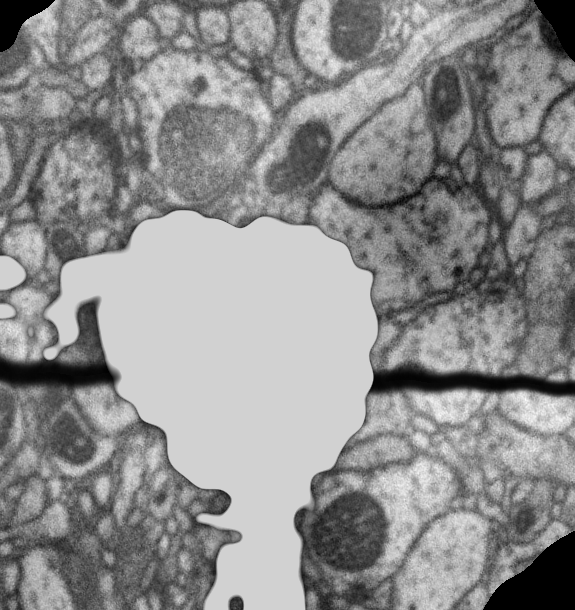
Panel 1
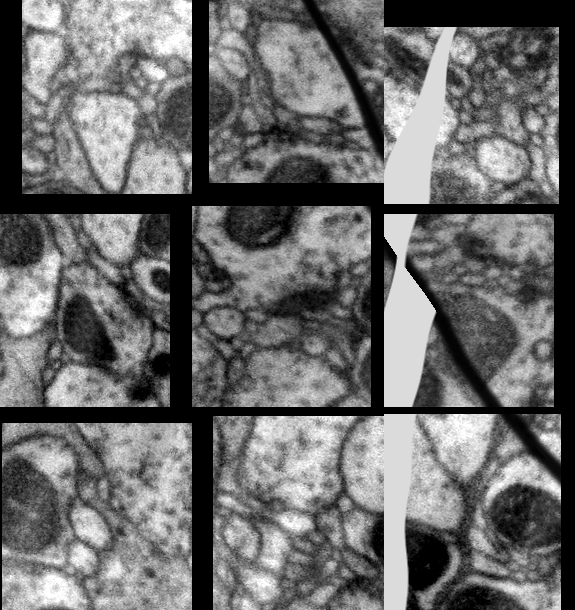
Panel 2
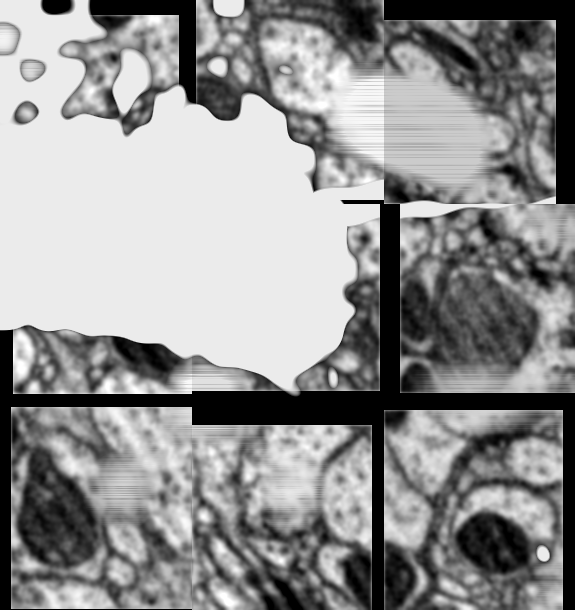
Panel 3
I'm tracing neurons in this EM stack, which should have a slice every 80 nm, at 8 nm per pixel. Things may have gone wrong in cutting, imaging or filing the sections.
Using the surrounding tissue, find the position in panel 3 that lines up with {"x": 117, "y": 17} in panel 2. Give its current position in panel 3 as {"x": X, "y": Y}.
{"x": 95, "y": 52}

